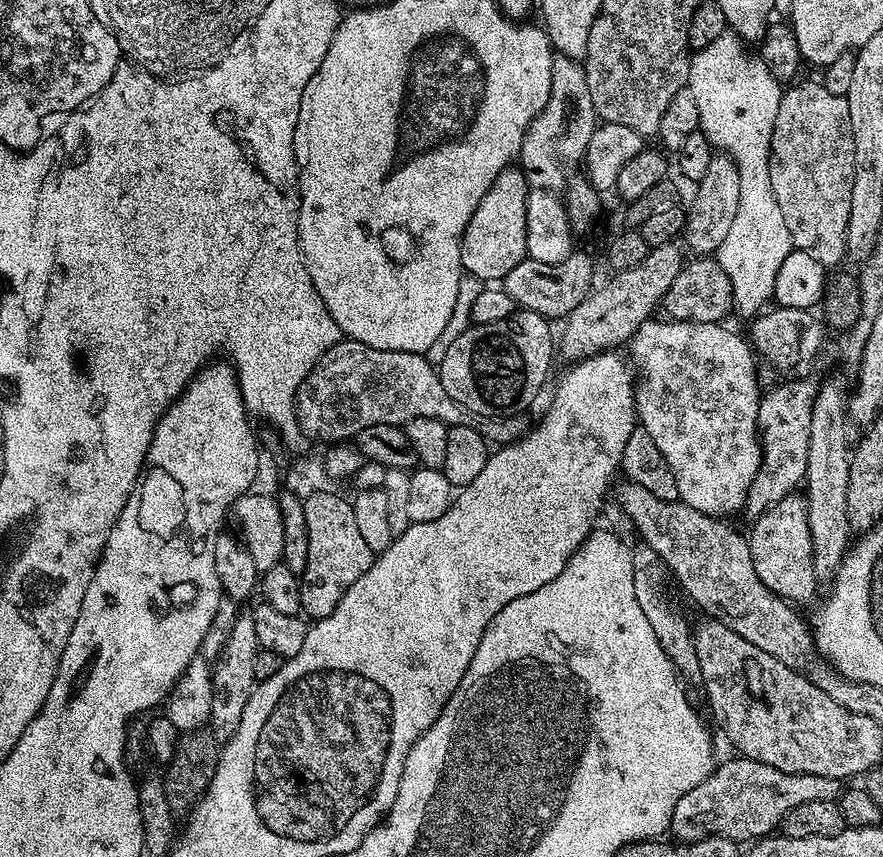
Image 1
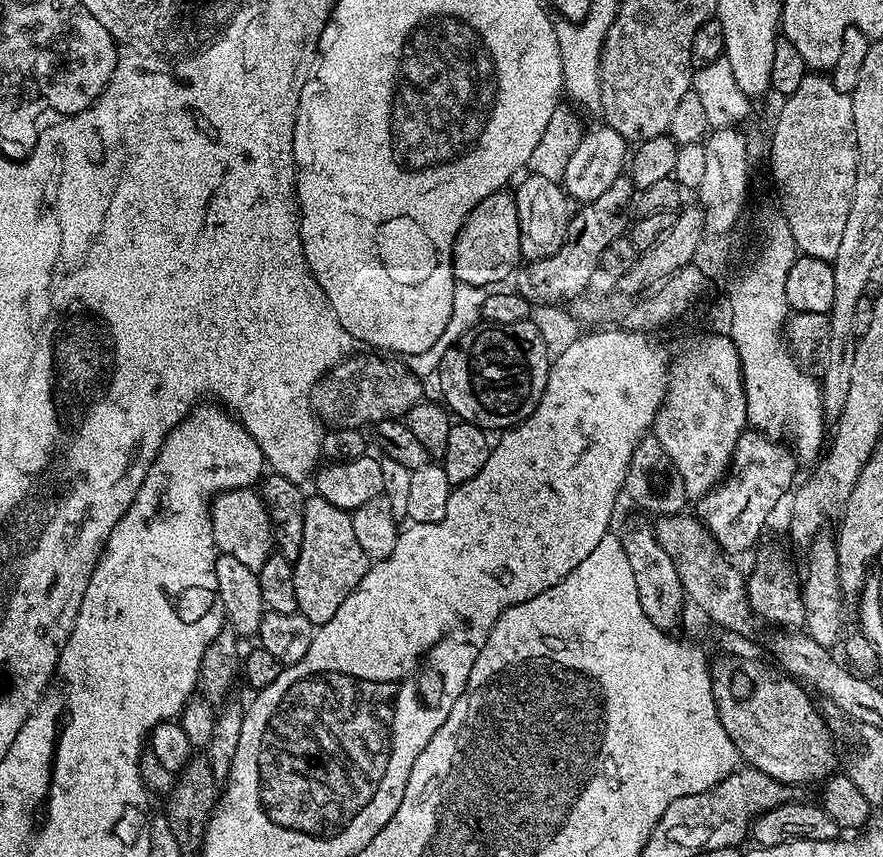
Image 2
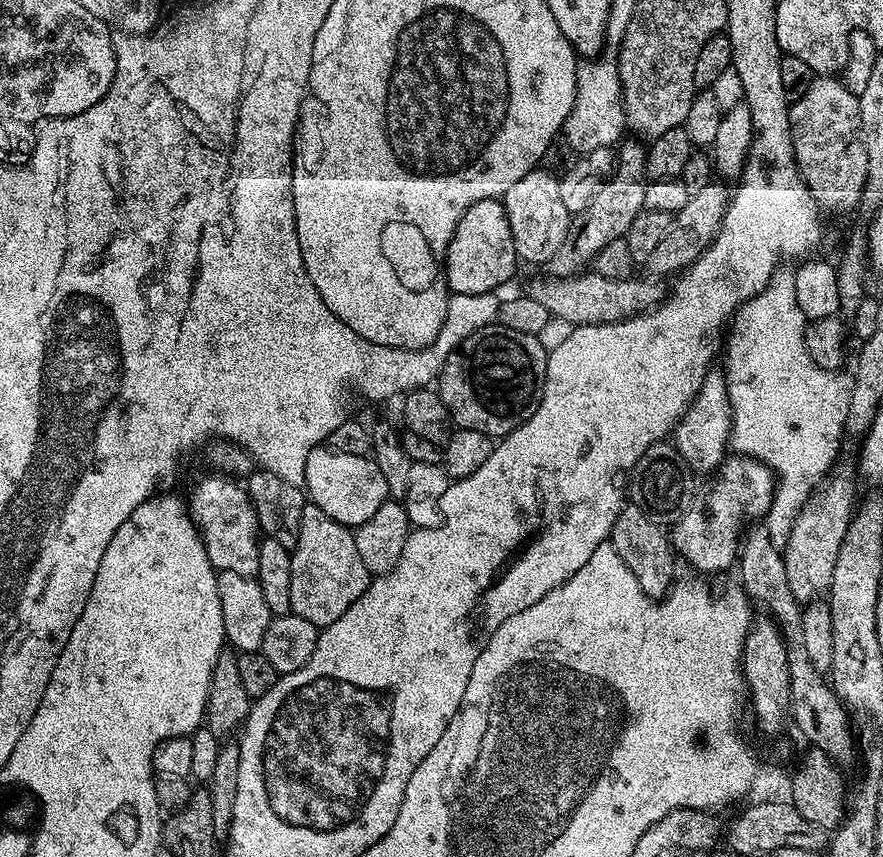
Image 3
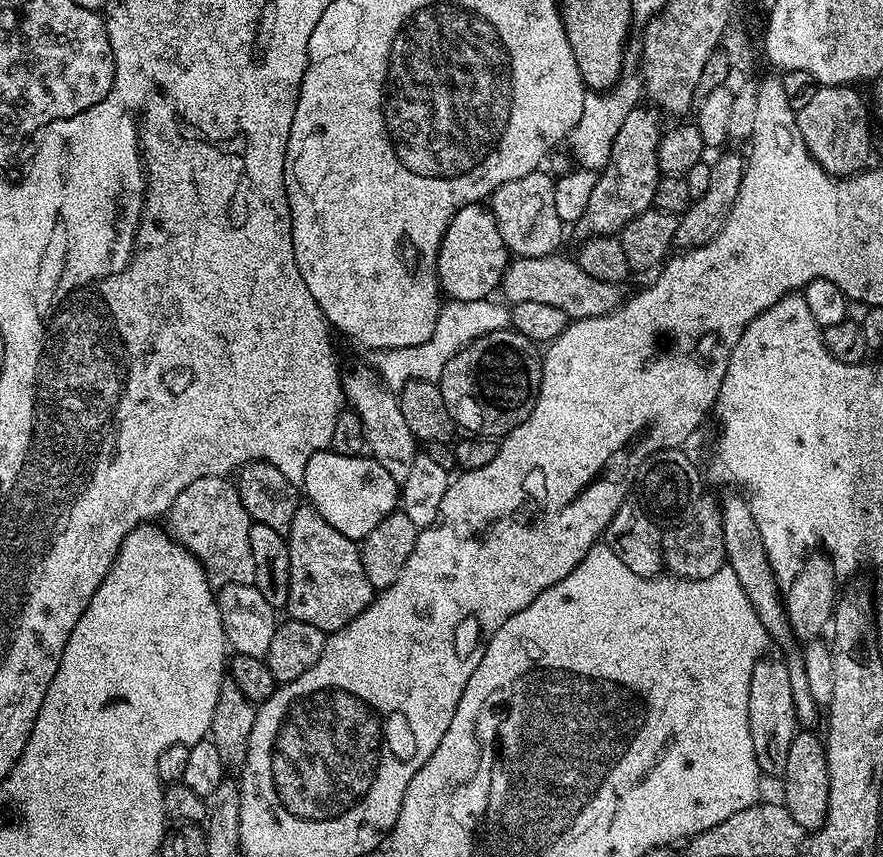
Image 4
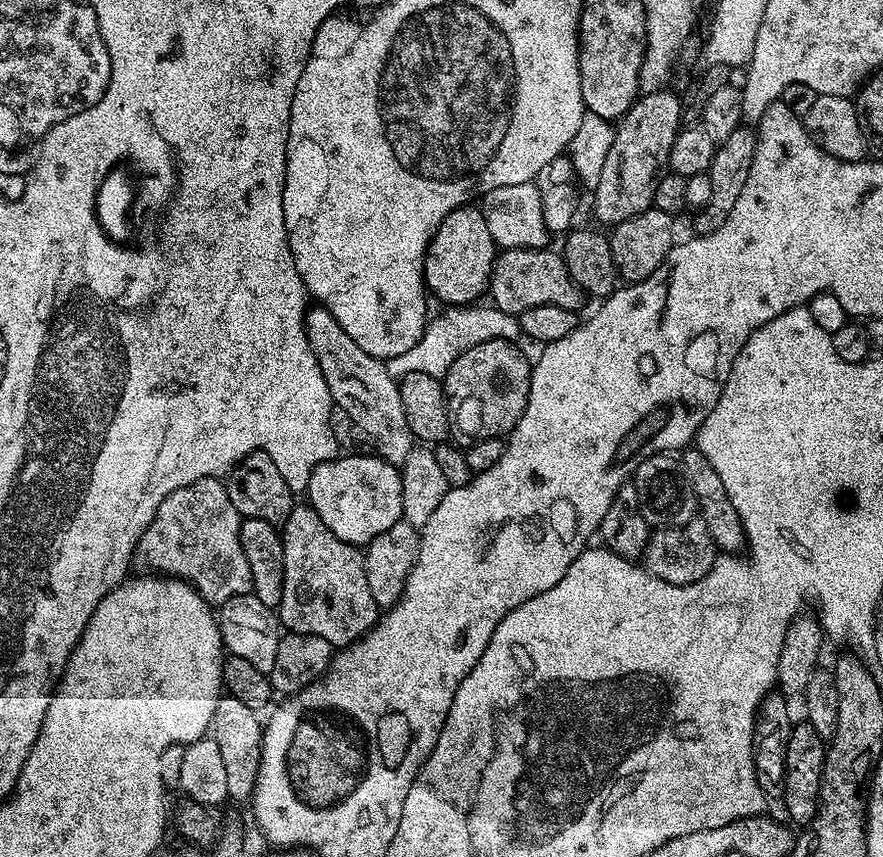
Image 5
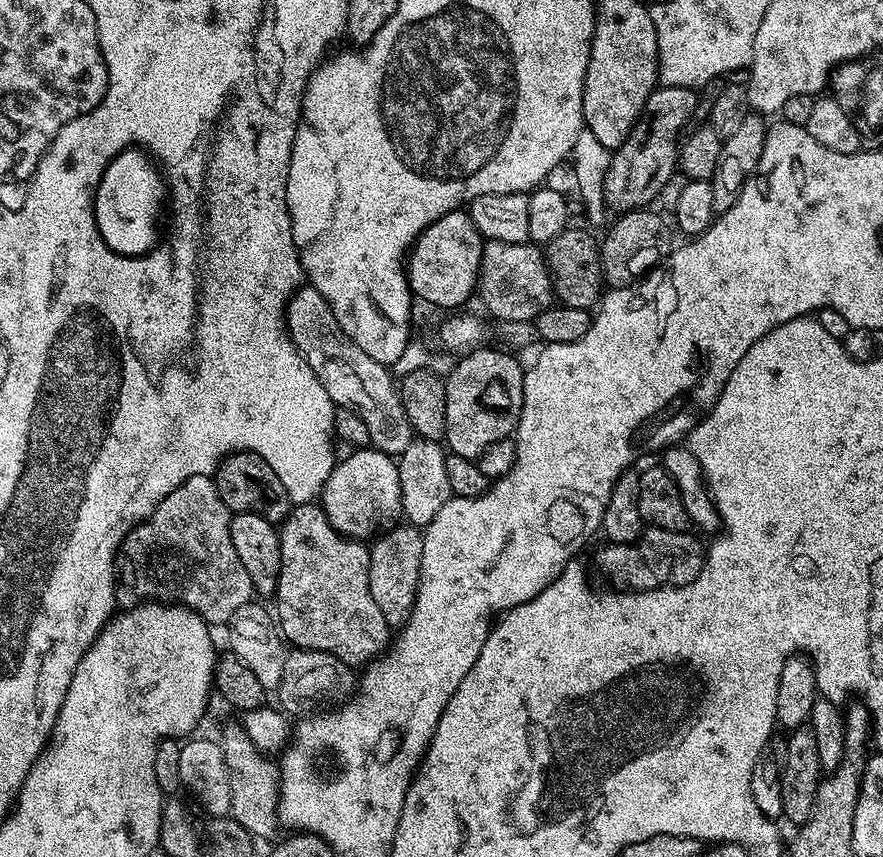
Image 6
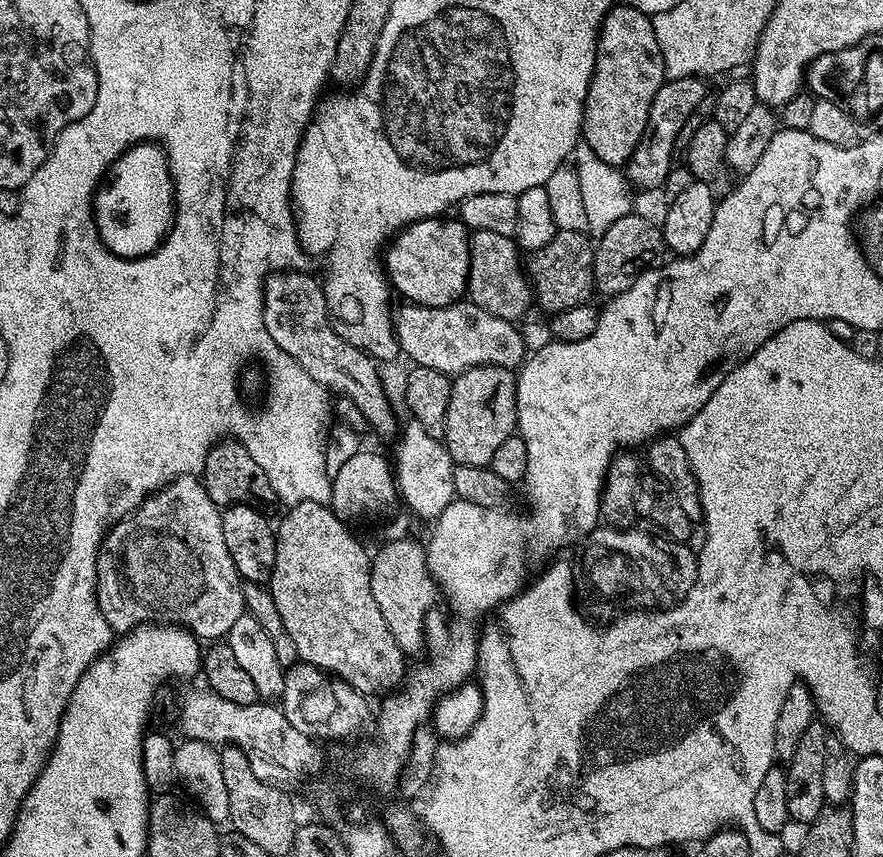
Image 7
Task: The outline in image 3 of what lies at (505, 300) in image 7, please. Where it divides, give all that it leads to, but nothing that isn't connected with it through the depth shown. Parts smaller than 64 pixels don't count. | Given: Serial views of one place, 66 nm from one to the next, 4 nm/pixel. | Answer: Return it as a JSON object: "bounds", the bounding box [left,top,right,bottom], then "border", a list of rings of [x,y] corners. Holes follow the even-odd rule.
{"bounds":[526,270,666,326],"border":[[[588,270],[575,276],[544,274],[541,280],[529,282],[526,295],[534,298],[534,302],[542,302],[542,306],[546,306],[549,317],[556,319],[557,316],[558,319],[565,320],[568,326],[613,324],[629,320],[630,317],[638,316],[641,312],[647,312],[649,308],[665,299],[666,288],[660,285],[663,283],[652,278],[636,279],[602,278],[594,270]]]}

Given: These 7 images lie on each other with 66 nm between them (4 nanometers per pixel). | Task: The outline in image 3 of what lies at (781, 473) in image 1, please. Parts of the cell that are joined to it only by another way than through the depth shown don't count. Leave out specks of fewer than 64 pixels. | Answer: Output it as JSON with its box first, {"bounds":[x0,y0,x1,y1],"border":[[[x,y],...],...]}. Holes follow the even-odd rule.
{"bounds":[670,455,778,572],"border":[[[729,455],[724,463],[720,465],[718,475],[720,477],[701,496],[699,493],[693,499],[690,510],[686,510],[684,517],[677,524],[671,525],[670,528],[670,539],[675,555],[683,563],[685,560],[690,567],[697,568],[700,572],[724,572],[731,564],[733,567],[737,563],[740,555],[742,533],[746,528],[744,520],[756,522],[759,521],[756,520],[759,516],[760,519],[767,517],[768,507],[772,505],[772,498],[778,483],[772,469],[754,456]]]}

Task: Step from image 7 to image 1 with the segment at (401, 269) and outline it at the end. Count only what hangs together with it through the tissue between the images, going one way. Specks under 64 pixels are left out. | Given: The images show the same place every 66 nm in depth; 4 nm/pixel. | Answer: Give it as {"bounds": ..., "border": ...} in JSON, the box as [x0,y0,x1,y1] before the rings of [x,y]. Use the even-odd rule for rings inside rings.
{"bounds":[461,166,530,282],"border":[[[509,166],[494,178],[494,186],[486,190],[486,198],[478,202],[478,210],[470,218],[462,234],[461,269],[467,275],[485,282],[500,282],[518,262],[527,257],[526,250],[526,198],[530,187],[521,169]]]}

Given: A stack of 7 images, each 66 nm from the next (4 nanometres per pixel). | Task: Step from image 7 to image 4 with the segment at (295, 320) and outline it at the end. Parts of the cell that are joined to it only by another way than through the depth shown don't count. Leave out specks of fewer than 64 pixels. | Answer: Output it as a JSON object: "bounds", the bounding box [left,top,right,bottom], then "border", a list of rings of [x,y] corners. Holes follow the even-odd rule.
{"bounds":[342,368,418,485],"border":[[[368,368],[345,371],[342,383],[345,401],[350,405],[351,411],[360,417],[366,430],[370,456],[382,464],[390,478],[394,478],[396,485],[404,485],[410,475],[410,466],[414,466],[414,458],[418,454],[418,441],[414,434],[410,434],[410,426],[406,426],[406,417],[400,409],[397,393],[391,387],[383,388],[379,378]]]}

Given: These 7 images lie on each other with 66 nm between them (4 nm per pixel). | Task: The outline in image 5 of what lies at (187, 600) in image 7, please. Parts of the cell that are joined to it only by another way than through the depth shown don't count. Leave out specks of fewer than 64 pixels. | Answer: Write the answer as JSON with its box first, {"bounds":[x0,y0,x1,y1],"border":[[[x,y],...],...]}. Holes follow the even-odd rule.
{"bounds":[135,476,252,606],"border":[[[207,476],[198,482],[190,482],[190,486],[182,486],[174,490],[158,506],[158,514],[150,522],[150,526],[136,542],[135,559],[144,560],[145,569],[156,574],[167,573],[169,577],[187,580],[205,602],[210,606],[224,604],[235,596],[247,596],[252,590],[250,562],[246,562],[246,554],[242,554],[240,541],[240,511],[230,502],[230,494],[223,479]]]}

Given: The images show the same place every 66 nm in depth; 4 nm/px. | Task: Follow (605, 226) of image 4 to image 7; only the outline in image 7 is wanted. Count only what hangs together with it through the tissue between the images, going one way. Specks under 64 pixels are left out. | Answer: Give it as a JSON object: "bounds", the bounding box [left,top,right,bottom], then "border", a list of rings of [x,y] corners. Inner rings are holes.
{"bounds":[626,76,705,189],"border":[[[699,76],[678,78],[677,80],[665,79],[664,84],[654,94],[654,102],[650,106],[650,118],[646,122],[646,130],[634,150],[630,154],[626,165],[626,177],[629,185],[640,188],[659,189],[666,182],[667,175],[674,167],[674,158],[677,152],[674,148],[675,135],[686,124],[687,118],[693,114],[705,94],[705,81]]]}

